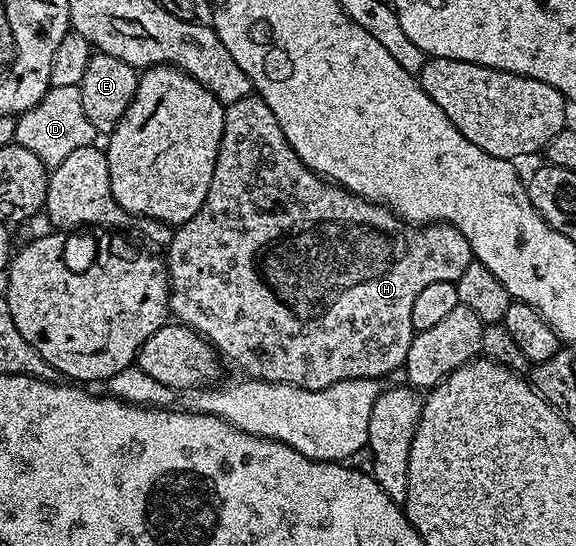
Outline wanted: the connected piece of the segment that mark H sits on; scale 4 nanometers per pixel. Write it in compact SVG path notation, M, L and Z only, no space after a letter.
M251 95L236 99L236 103L226 106L212 187L208 187L208 195L200 211L174 229L174 238L165 250L164 260L170 273L170 312L173 320L195 329L225 364L227 361L232 368L239 369L242 372L239 374L246 379L295 385L301 389L323 389L348 379L386 379L389 373L397 369L399 372L405 366L408 347L412 347L416 332L412 323L412 303L416 303L416 295L420 295L420 291L424 291L424 287L429 287L431 283L458 282L460 275L464 275L465 269L474 260L474 252L470 249L468 239L464 239L456 227L445 223L421 227L407 223L385 205L374 205L314 174L298 158L296 151L292 151L288 139L284 139L280 123L276 123L276 115L272 115L268 103L264 103L257 95Z

